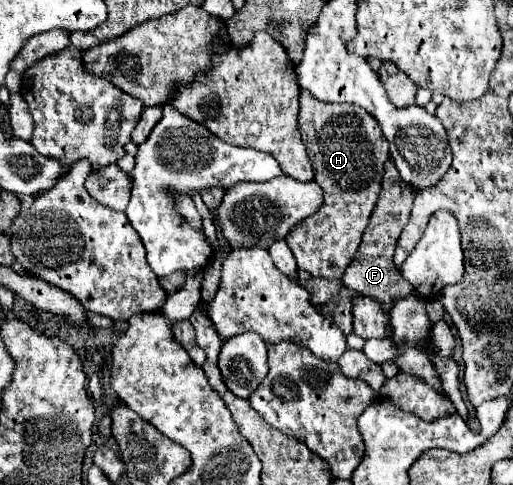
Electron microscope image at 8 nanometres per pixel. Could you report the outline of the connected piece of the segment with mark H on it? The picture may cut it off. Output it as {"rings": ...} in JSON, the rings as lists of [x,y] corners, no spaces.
{"rings":[[[301,92],[299,106],[299,134],[307,146],[315,180],[321,184],[325,200],[317,214],[297,224],[285,240],[301,270],[319,278],[341,280],[345,268],[353,262],[361,236],[369,224],[369,216],[377,204],[383,164],[389,160],[389,142],[377,120],[373,120],[363,108],[319,102],[313,100],[309,92]]]}

